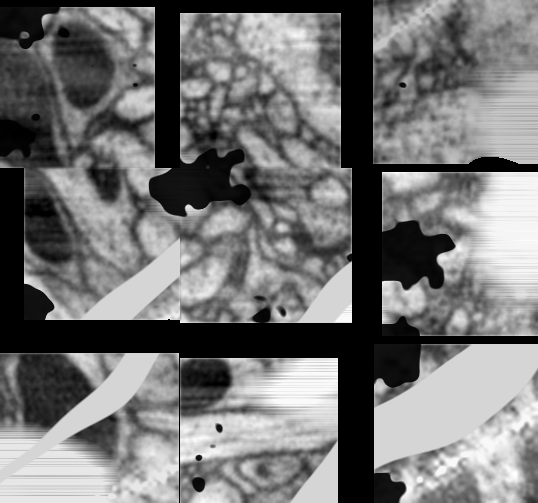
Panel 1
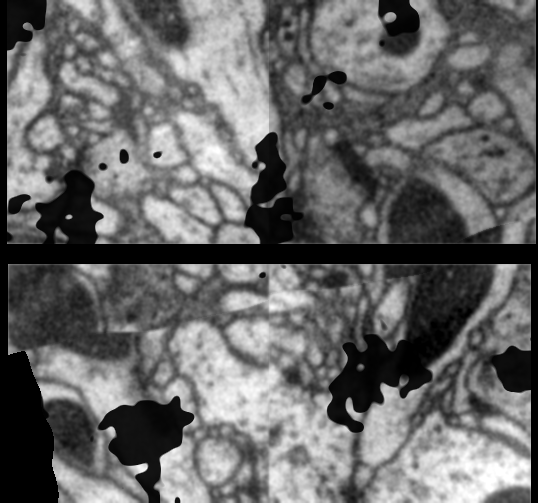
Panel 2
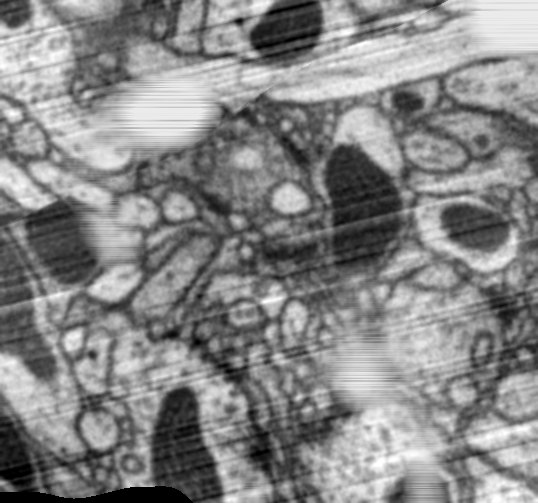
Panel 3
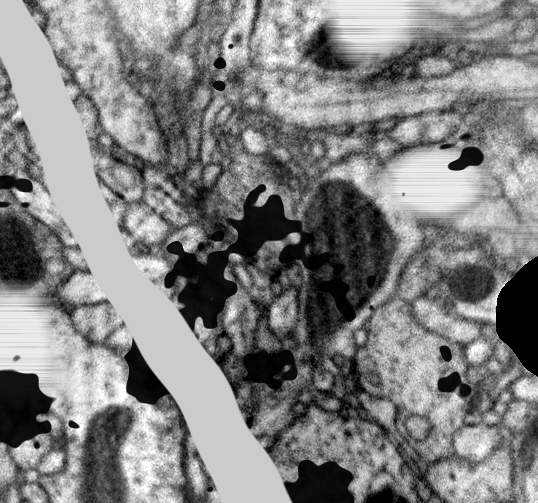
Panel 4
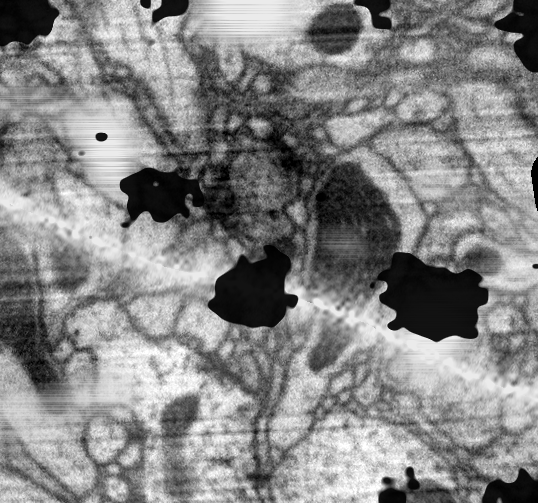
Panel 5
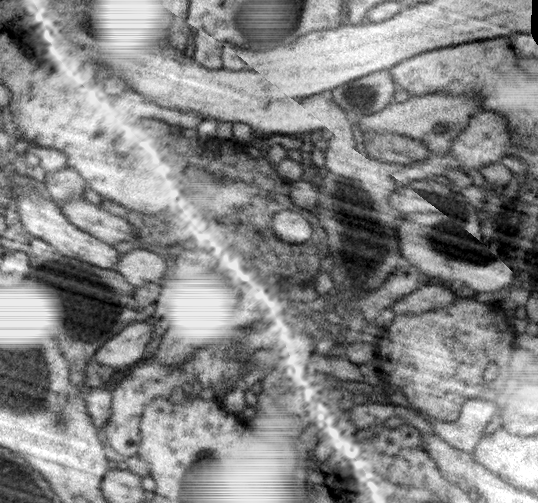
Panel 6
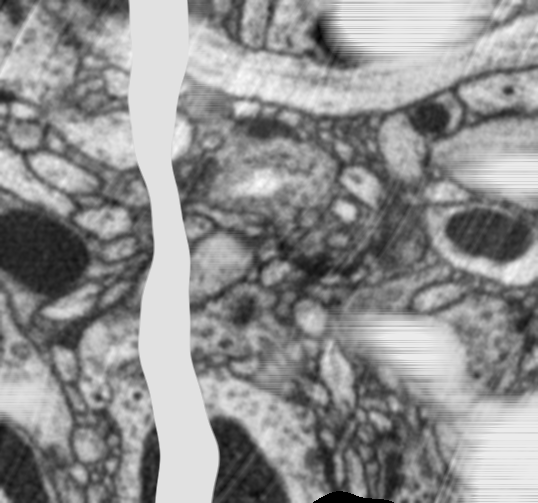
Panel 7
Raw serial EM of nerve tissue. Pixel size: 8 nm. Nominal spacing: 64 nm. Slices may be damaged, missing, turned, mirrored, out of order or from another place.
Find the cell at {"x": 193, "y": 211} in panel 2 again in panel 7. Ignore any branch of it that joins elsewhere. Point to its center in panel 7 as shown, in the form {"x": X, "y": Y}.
{"x": 50, "y": 168}

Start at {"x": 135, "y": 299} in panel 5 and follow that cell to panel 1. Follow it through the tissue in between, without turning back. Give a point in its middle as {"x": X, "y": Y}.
{"x": 200, "y": 284}

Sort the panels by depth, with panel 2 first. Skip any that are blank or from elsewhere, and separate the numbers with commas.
2, 5, 4, 1, 3, 6, 7

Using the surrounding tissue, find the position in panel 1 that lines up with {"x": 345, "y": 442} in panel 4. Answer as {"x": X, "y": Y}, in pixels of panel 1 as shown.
{"x": 438, "y": 112}

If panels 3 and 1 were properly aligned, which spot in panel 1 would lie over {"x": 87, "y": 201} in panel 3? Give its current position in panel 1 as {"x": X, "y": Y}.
{"x": 112, "y": 23}

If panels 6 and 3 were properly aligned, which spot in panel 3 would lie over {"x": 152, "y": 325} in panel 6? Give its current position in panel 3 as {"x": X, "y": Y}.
{"x": 135, "y": 266}

